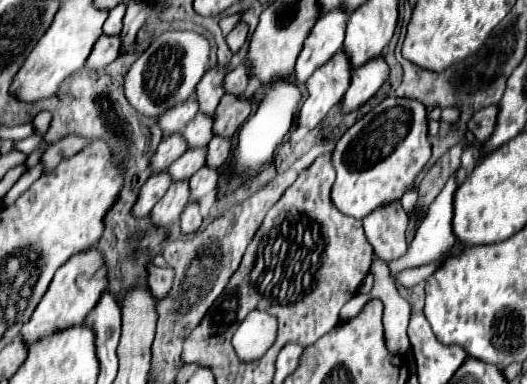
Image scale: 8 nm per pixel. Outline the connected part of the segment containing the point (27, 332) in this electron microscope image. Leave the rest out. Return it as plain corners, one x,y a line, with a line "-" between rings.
90,247
90,251
80,251
78,255
74,255
74,259
68,259
68,263
62,265
62,271
54,275
54,283
50,283
50,291
46,291
42,303
38,303
30,323
22,327
22,335
26,343
32,345
44,335
82,323
106,289
108,289
108,271
102,253

